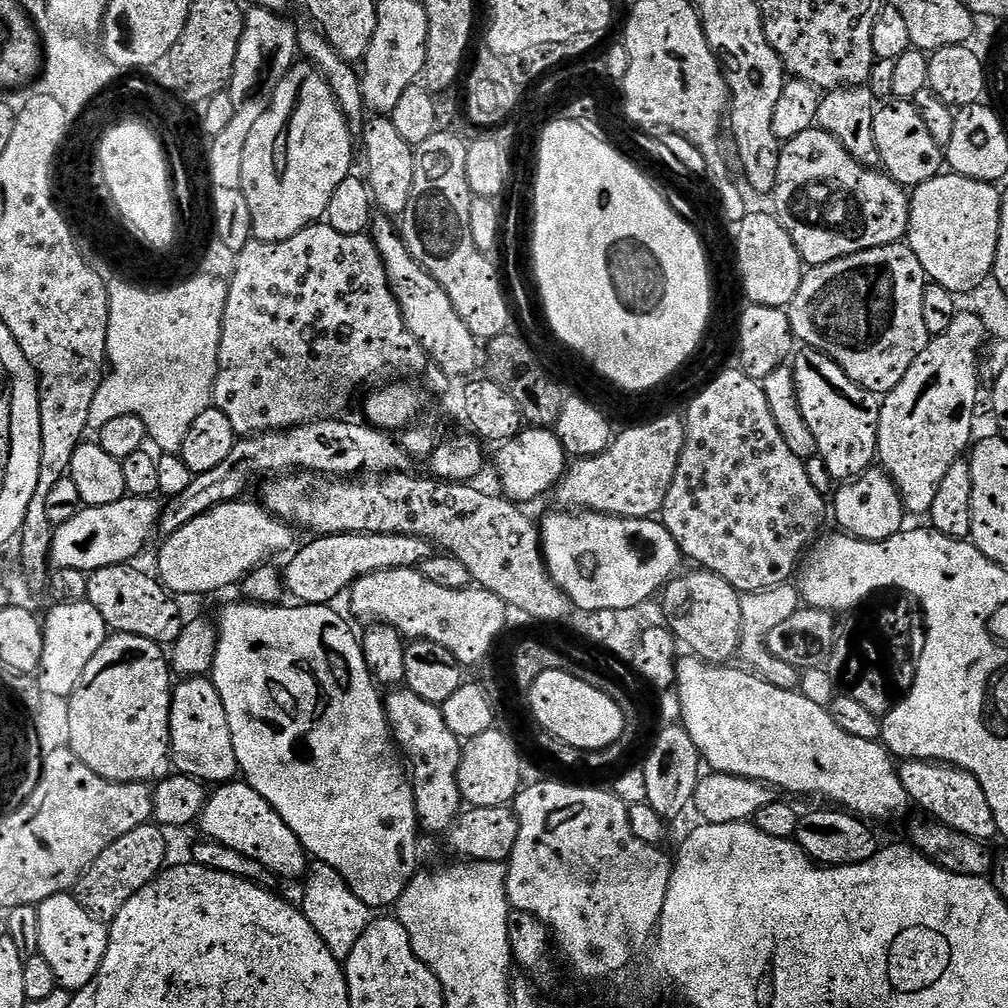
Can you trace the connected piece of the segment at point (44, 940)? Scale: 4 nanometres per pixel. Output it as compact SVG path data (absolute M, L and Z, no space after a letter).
M59 892L46 898L36 908L38 914L38 955L46 958L47 964L54 969L57 985L70 993L75 993L98 974L102 958L106 958L108 928L105 921L97 920L76 901L75 895Z

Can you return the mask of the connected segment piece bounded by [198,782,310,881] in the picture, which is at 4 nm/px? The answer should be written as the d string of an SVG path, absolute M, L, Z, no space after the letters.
M246 782L219 785L204 804L198 828L204 831L207 839L230 846L230 850L238 850L238 854L246 854L246 858L254 858L254 862L262 862L273 877L299 881L307 873L310 857L294 830L290 830L270 802L266 802L266 798Z

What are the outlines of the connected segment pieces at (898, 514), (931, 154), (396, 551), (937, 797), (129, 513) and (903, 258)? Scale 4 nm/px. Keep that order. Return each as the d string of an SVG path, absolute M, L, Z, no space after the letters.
M879 466L869 468L854 480L841 483L831 497L830 512L836 515L836 524L840 527L837 529L841 533L860 540L885 540L897 536L905 527L906 513L898 486Z
M892 98L881 104L884 105L876 108L874 118L874 142L878 146L883 171L908 190L941 175L946 160L945 153L938 142L934 142L930 130L926 130L926 122L922 122L922 114L916 109L915 103Z
M347 532L333 536L317 535L305 548L295 549L296 557L282 572L282 584L293 596L293 601L302 604L333 603L335 596L349 591L357 580L366 574L382 570L419 568L422 561L434 554L433 545L427 540L410 534L362 534Z
M905 760L899 765L898 771L909 801L924 811L921 813L962 834L970 834L970 838L985 842L997 839L994 810L990 810L990 802L986 802L986 793L982 791L982 786L978 786L978 778L974 778L974 774L952 764L931 760Z
M125 494L118 502L110 502L110 506L94 506L93 508L85 506L81 508L78 514L74 514L74 518L70 518L70 522L55 525L52 533L52 548L48 556L51 567L82 570L91 574L106 566L118 566L135 561L135 556L147 546L152 532L154 536L157 531L161 507L161 501L151 496Z
M907 243L887 244L874 250L862 250L834 262L811 265L798 286L798 294L786 309L793 337L801 345L826 354L847 376L867 392L887 394L906 378L906 370L914 366L914 358L926 350L930 339L922 318L922 294L926 277L918 254Z

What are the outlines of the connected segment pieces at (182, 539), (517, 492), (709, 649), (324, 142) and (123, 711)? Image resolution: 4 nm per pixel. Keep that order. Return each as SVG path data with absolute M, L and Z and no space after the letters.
M244 503L214 506L206 514L194 518L194 522L186 522L182 530L163 541L155 571L169 592L180 598L220 592L231 584L239 585L245 576L267 561L264 560L267 556L293 547L293 525L276 519L259 503Z
M525 427L514 439L499 445L497 452L500 452L496 456L496 476L500 479L501 488L499 491L521 506L528 506L531 500L536 500L547 492L549 495L570 463L570 457L555 431L547 428Z
M696 566L691 569L693 572L687 572L687 570L681 571L679 574L672 577L671 580L668 581L667 584L664 585L662 589L662 597L664 596L664 620L663 623L666 625L669 632L672 633L673 637L681 645L684 644L689 653L698 657L700 660L704 660L707 664L723 664L727 665L729 663L728 660L733 655L734 657L739 653L740 650L740 640L743 638L742 634L742 602L740 601L742 593L738 590L734 590L734 586L730 586L730 582L726 582L726 578L718 578L718 574L714 574L713 572L708 572L705 568Z
M311 62L293 64L292 69L282 78L282 82L278 82L266 114L262 114L262 118L258 118L257 124L251 128L250 134L246 134L246 146L242 146L242 194L246 194L246 206L250 206L253 237L262 242L282 242L286 238L294 238L294 234L306 230L311 224L323 221L326 217L326 206L330 206L330 197L333 196L334 190L353 171L352 140L354 133L350 130L347 118L342 114L338 98L334 98L334 90L330 90L323 74Z
M112 632L106 638L106 642L102 642L102 646L98 646L98 654L94 654L94 658L90 658L90 663L86 665L86 671L82 673L82 678L78 678L78 686L74 686L72 695L68 697L68 705L70 706L70 742L68 747L72 749L72 753L83 764L90 766L90 770L94 770L94 774L98 774L110 782L148 784L149 782L164 779L173 767L172 735L168 729L170 726L170 702L172 701L173 687L174 673L170 667L169 657L161 645L150 642L150 638L142 638L138 634Z

